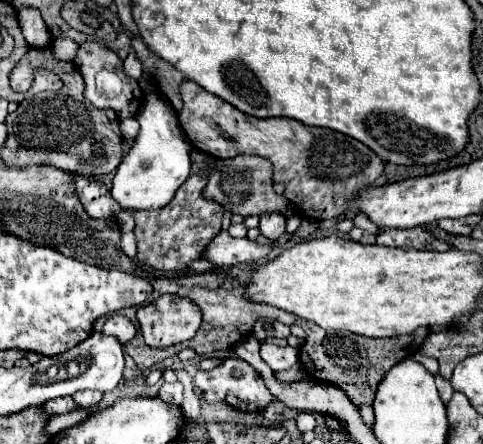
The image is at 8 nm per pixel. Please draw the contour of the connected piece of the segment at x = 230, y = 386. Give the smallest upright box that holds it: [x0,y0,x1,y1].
[194,357,274,411]

